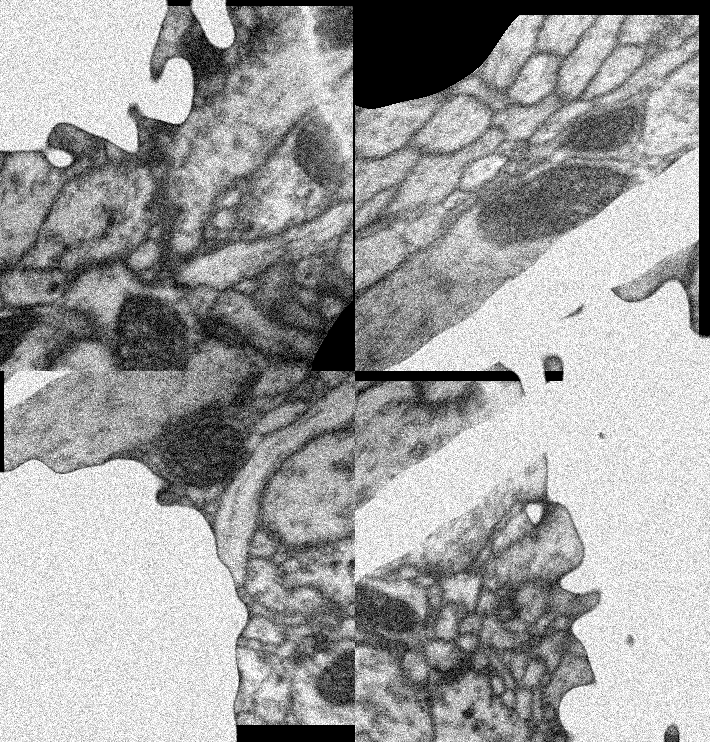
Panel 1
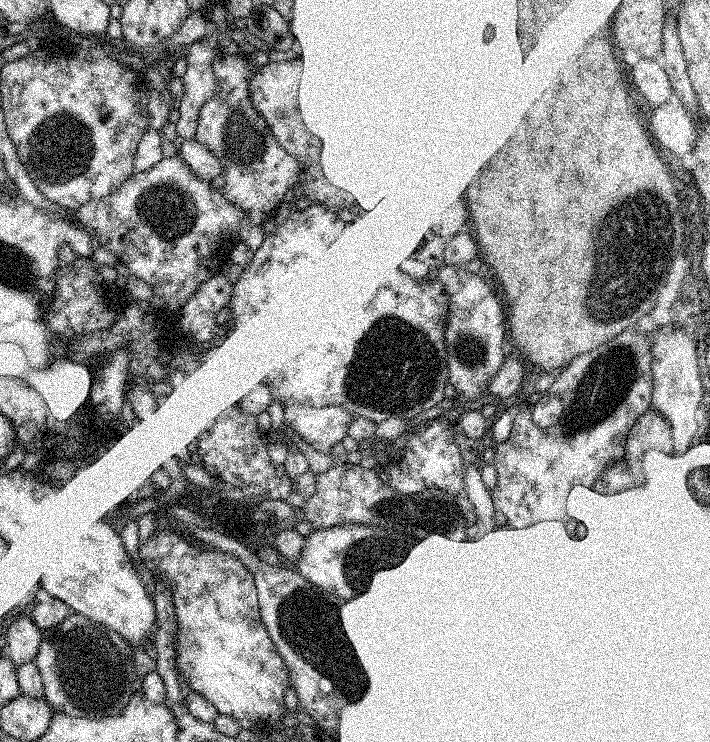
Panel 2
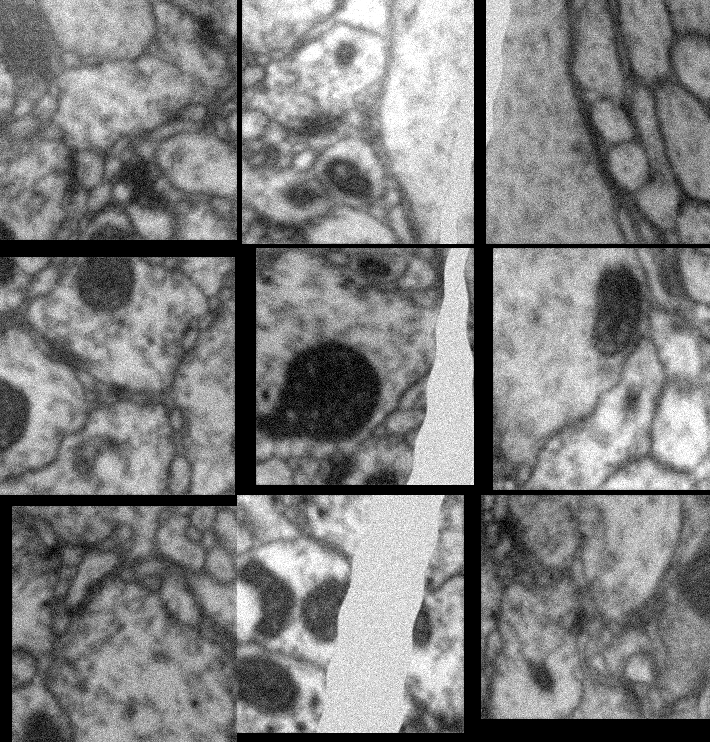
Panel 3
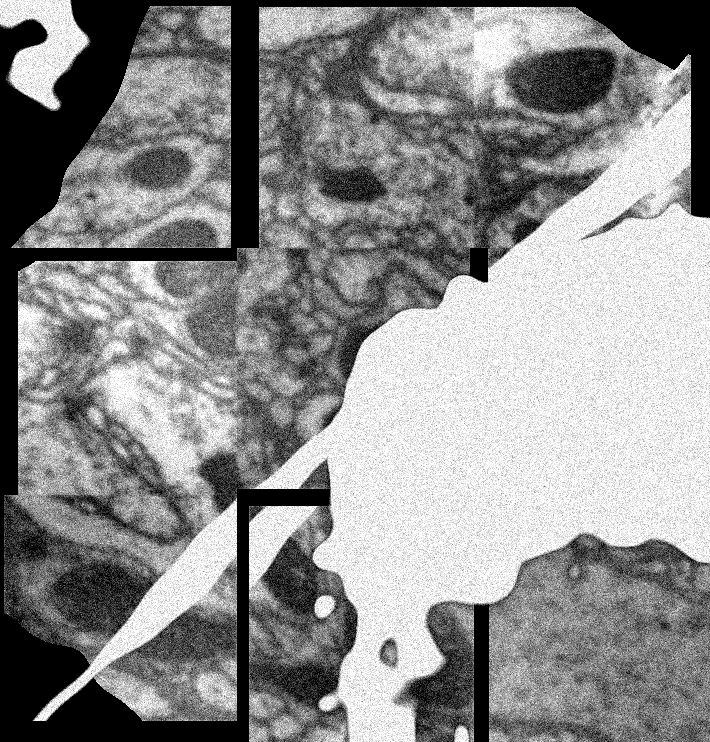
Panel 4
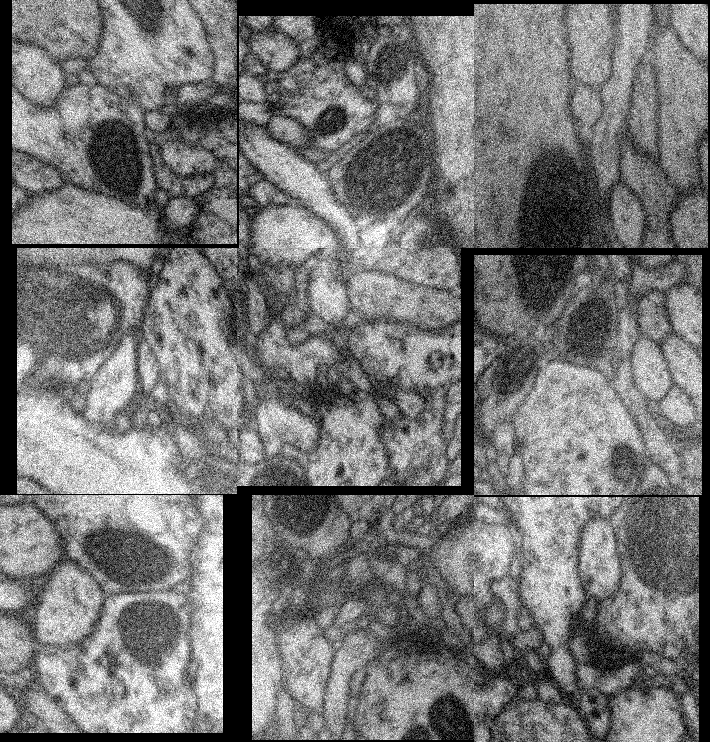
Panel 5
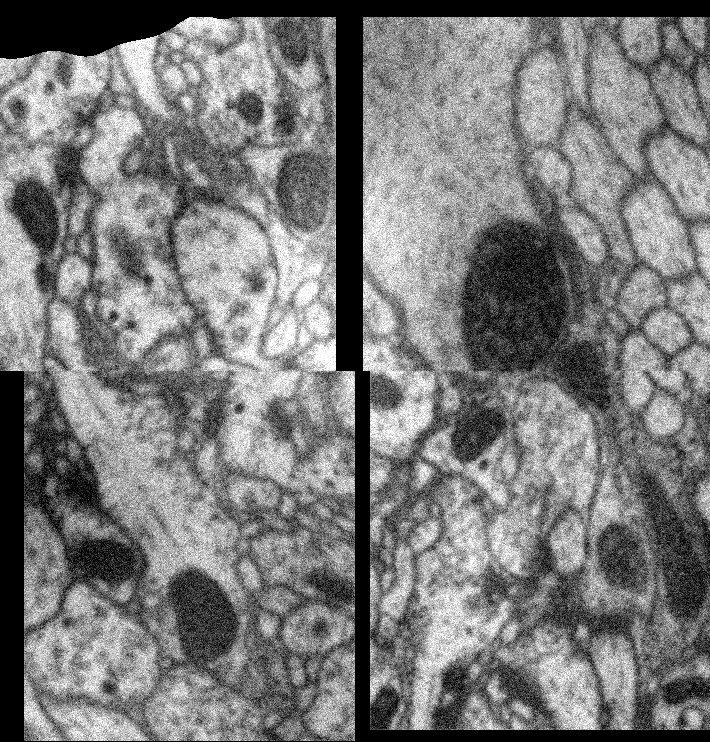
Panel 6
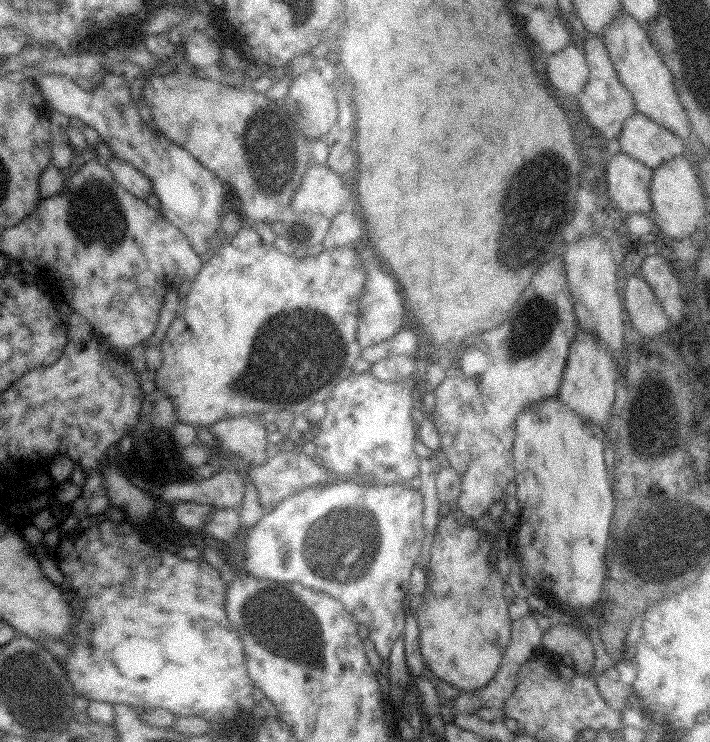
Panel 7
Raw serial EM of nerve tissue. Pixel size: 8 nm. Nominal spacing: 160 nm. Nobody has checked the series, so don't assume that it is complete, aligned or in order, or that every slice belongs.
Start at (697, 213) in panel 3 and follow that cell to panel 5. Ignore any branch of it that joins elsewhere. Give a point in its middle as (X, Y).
(689, 312)

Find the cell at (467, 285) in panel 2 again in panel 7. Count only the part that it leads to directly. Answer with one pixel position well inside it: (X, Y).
(381, 314)

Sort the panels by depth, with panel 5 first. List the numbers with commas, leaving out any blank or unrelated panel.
5, 1, 6, 4, 2, 7, 3

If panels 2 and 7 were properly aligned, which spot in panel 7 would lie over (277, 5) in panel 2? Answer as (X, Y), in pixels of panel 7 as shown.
(181, 24)

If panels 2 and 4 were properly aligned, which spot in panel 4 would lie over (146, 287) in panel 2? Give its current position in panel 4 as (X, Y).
(493, 193)

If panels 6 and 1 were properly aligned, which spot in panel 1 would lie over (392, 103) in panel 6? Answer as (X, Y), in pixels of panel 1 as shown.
(100, 428)

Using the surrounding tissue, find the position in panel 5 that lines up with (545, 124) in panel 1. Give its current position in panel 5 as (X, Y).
(633, 290)

